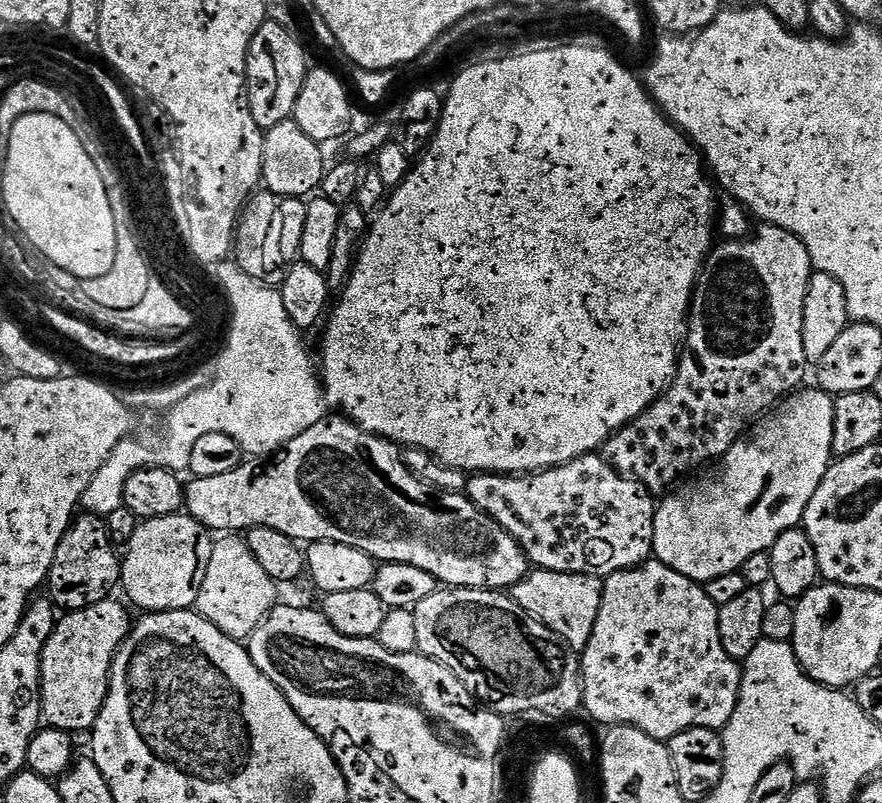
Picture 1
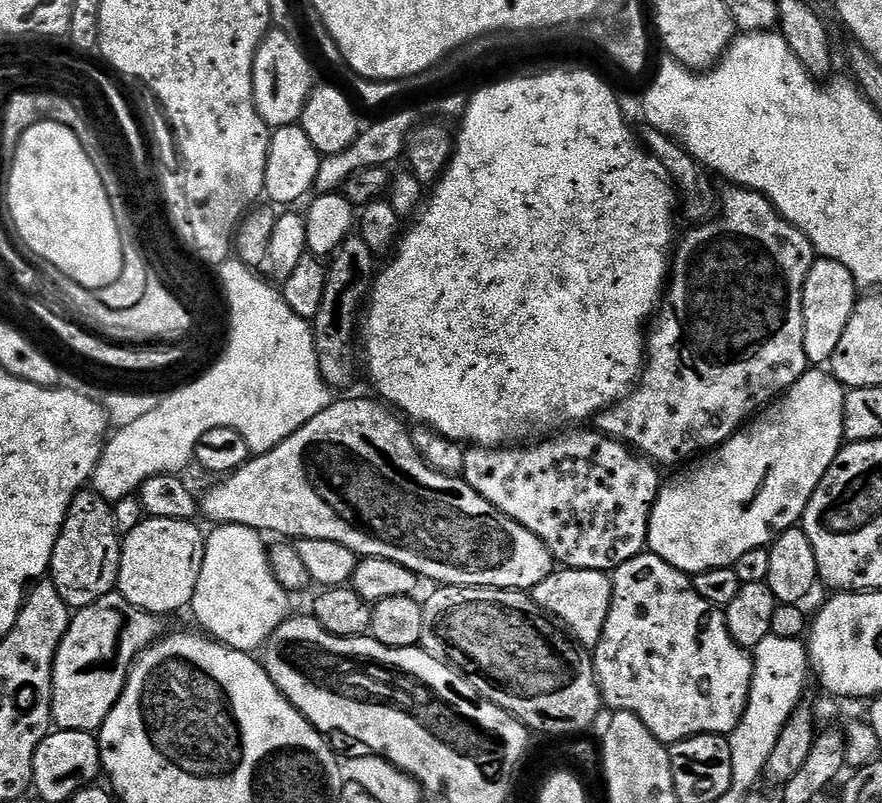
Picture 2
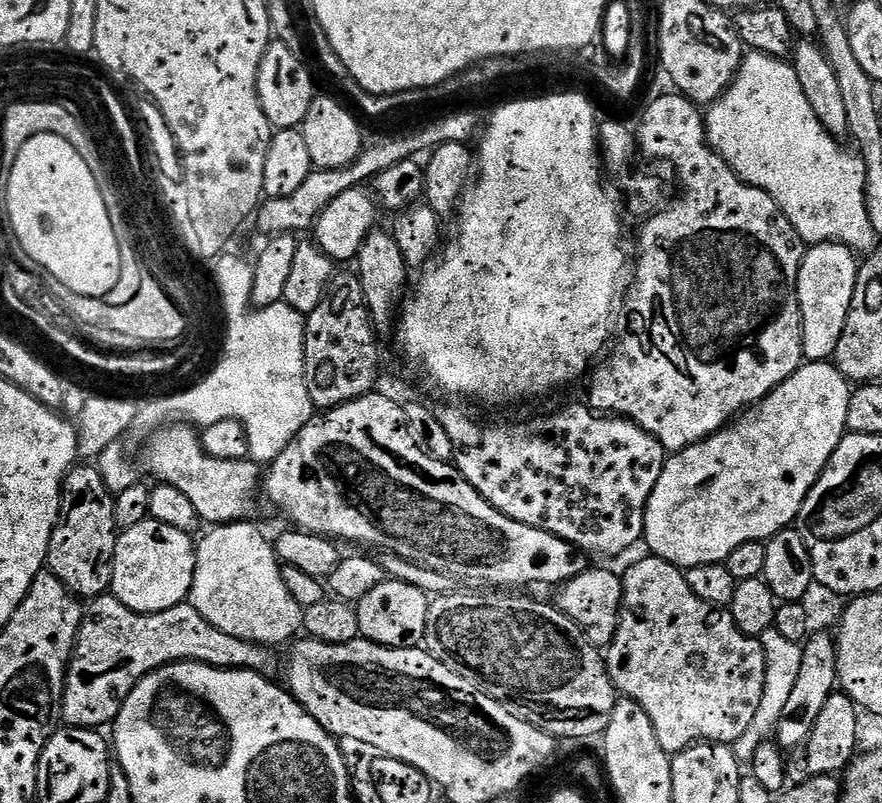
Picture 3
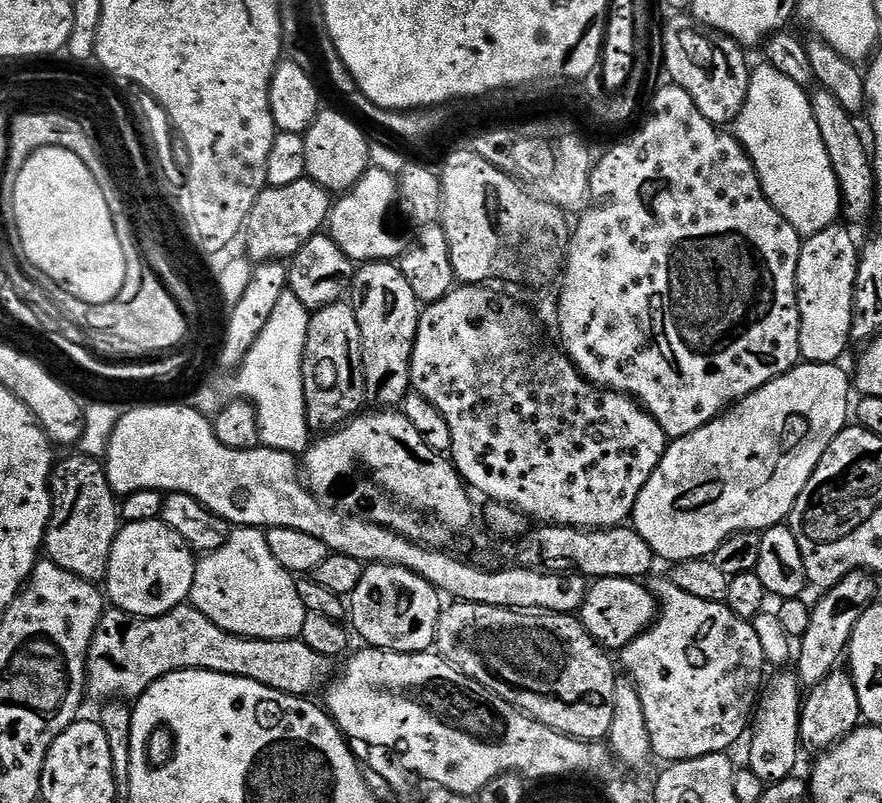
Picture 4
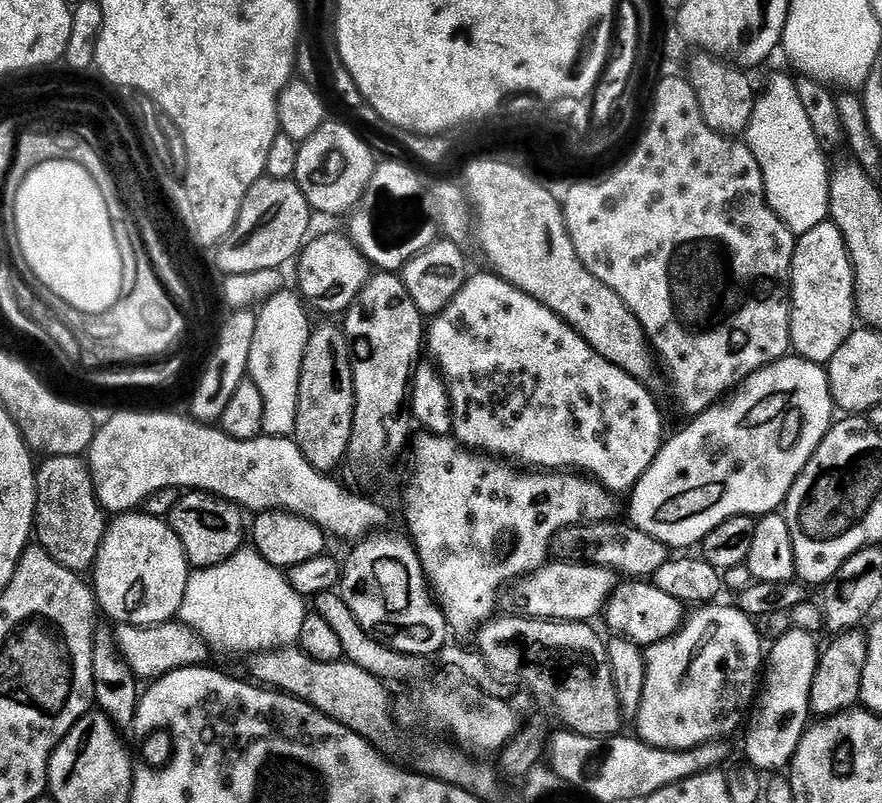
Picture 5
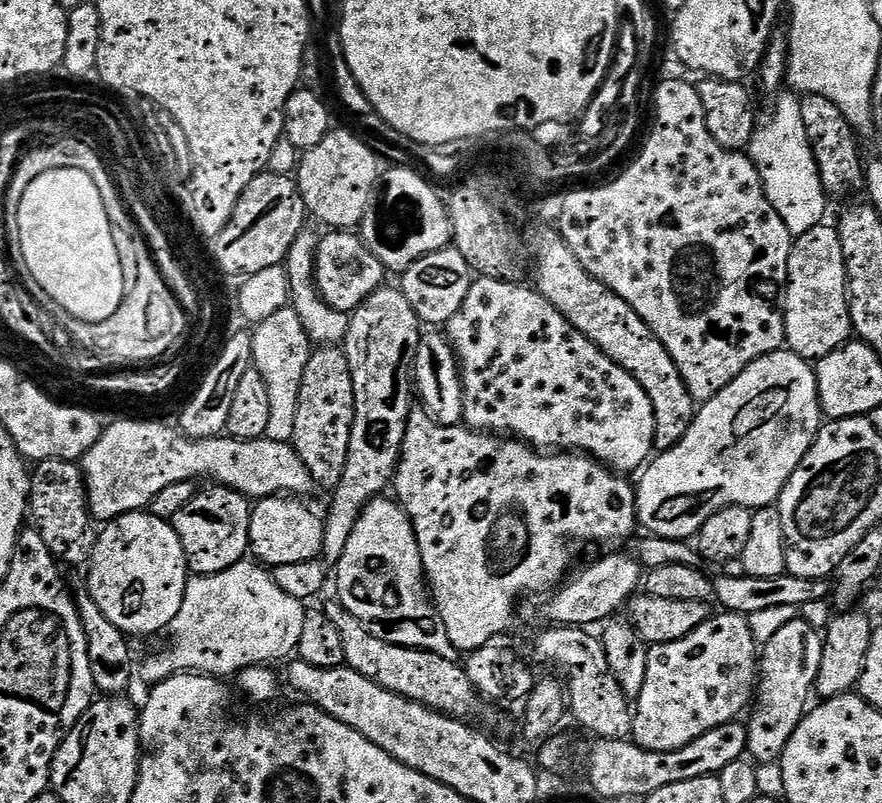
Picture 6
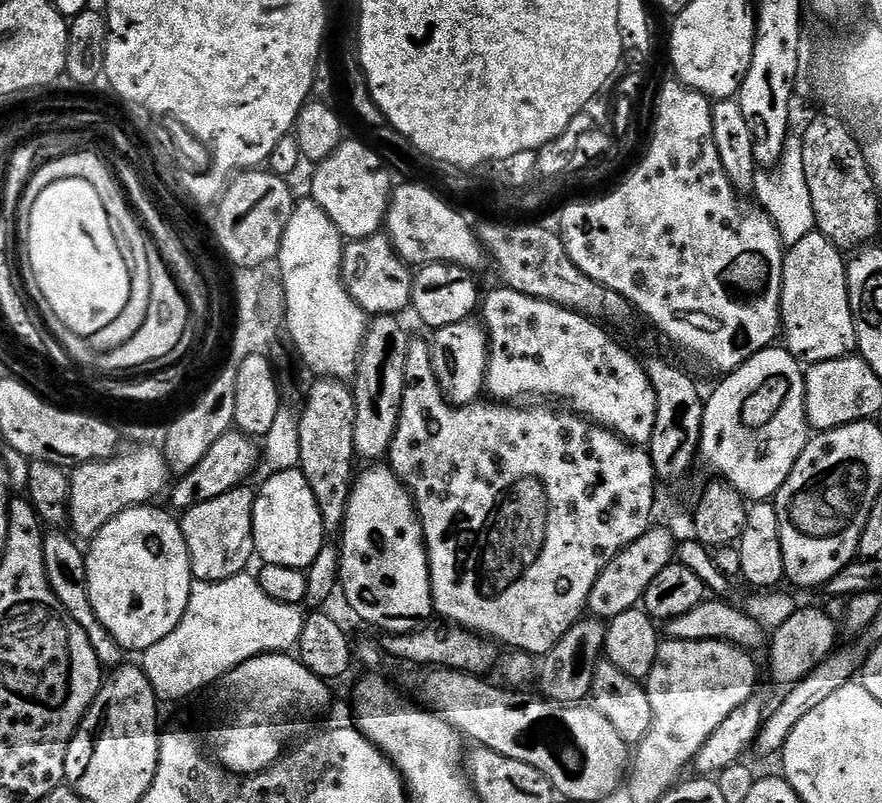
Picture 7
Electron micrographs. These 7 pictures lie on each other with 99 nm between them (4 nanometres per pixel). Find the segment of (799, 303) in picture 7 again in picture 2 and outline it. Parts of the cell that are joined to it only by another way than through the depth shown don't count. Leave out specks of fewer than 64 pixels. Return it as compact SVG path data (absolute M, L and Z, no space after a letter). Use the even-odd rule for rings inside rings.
M813 259L804 287L804 345L809 365L824 366L831 361L857 299L858 286L846 266L833 260Z

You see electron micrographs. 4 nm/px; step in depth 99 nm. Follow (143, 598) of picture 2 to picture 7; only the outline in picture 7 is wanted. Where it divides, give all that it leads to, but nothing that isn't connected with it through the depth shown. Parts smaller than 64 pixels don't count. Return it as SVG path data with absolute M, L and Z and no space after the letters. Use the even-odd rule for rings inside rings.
M156 506L128 508L106 522L99 534L91 537L92 545L84 557L90 606L94 606L98 622L128 654L142 654L182 622L194 583L177 517L152 507Z

